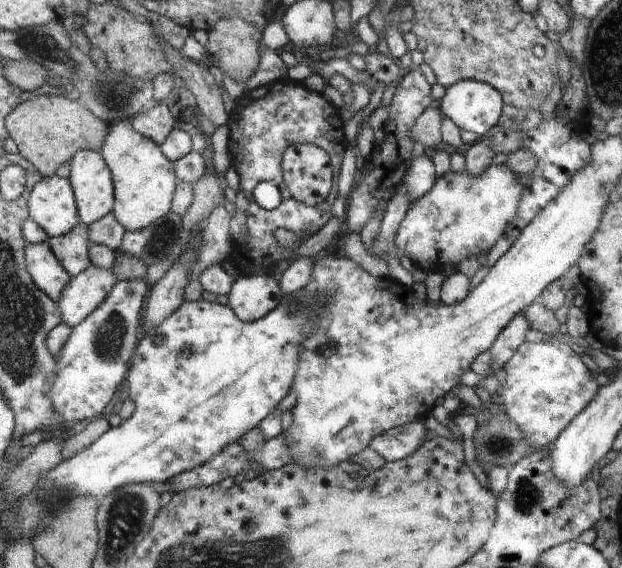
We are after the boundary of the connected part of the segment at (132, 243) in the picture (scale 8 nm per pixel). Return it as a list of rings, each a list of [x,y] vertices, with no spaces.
[[[175,212],[147,226],[145,230],[126,230],[118,251],[136,257],[149,267],[161,261],[177,243],[182,230],[182,216]]]

